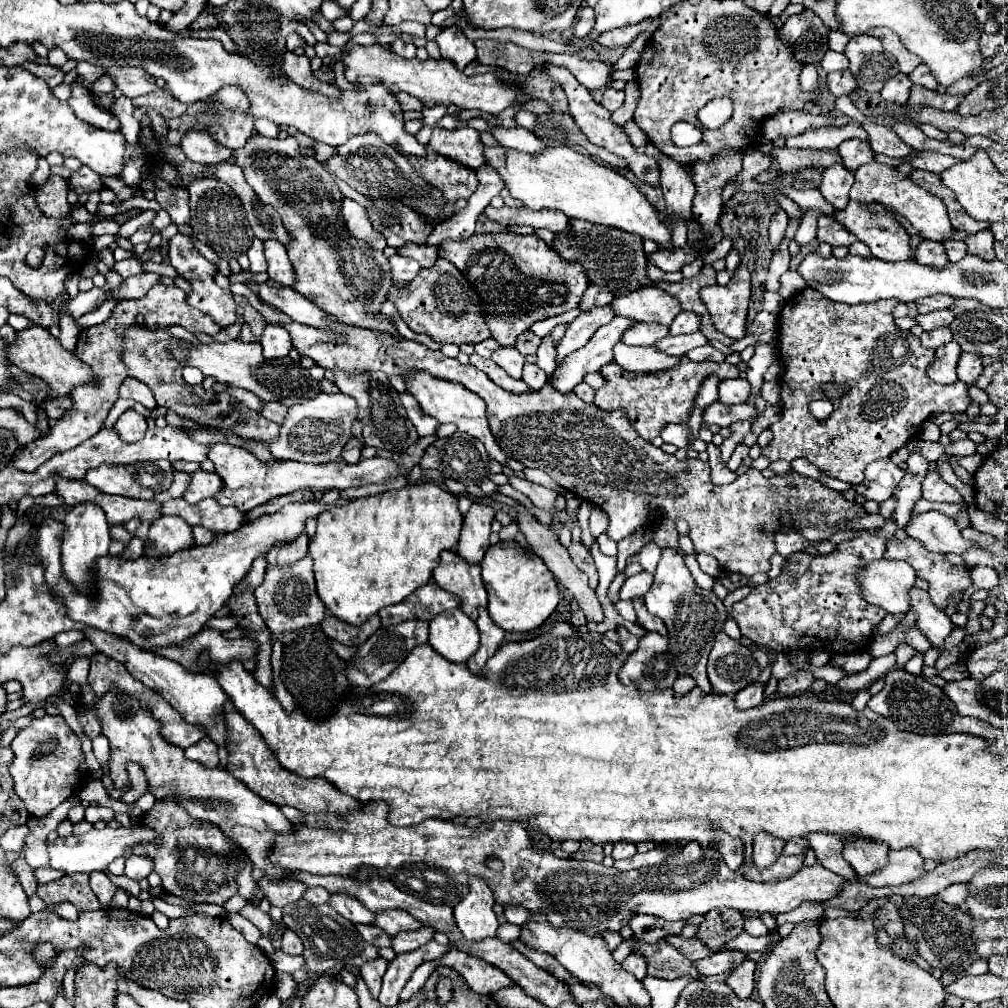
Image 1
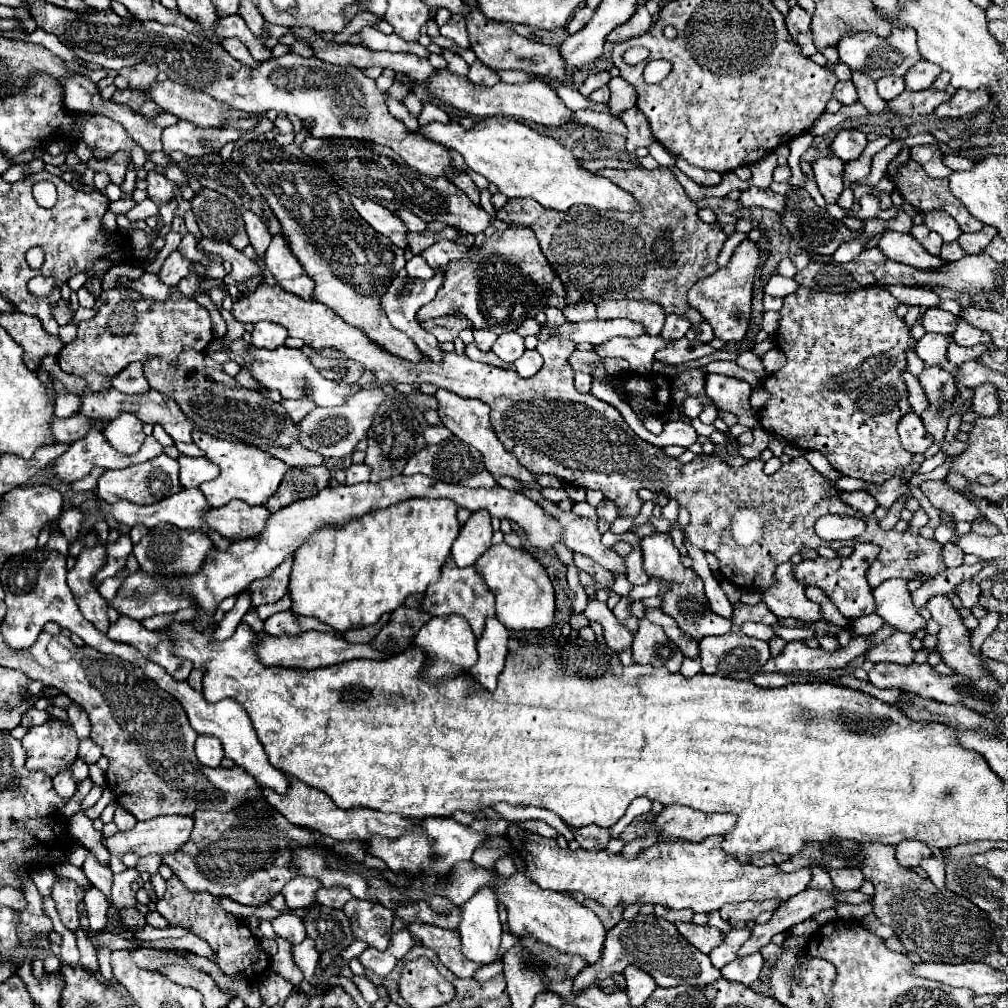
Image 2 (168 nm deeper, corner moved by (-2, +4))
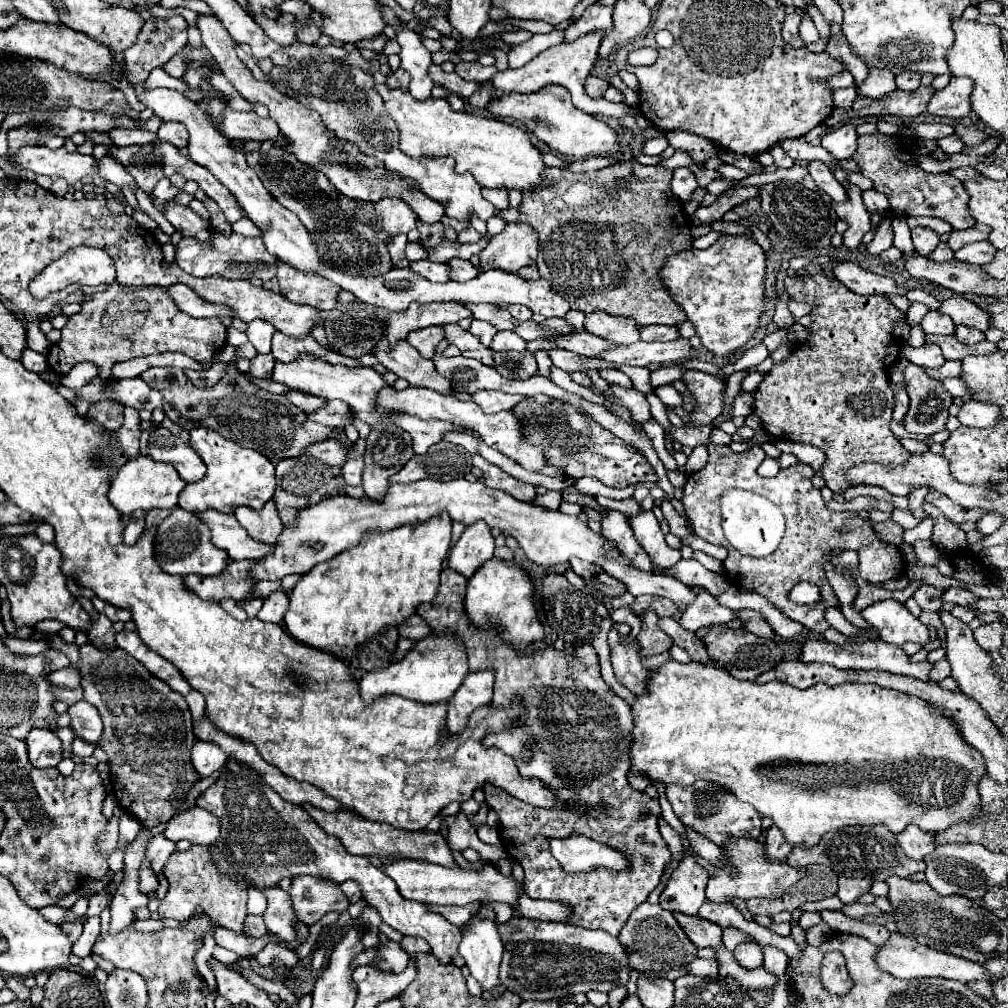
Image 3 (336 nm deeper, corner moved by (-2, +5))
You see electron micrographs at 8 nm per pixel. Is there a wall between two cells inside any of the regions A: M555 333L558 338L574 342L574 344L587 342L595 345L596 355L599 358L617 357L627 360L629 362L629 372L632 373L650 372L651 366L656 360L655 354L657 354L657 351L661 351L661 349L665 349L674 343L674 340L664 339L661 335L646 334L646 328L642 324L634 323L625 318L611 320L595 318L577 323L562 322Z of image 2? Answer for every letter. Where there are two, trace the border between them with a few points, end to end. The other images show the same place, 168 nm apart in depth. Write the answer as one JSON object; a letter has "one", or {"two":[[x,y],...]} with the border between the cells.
{"A":{"two":[[645,334],[633,338],[615,336],[595,346]]}}

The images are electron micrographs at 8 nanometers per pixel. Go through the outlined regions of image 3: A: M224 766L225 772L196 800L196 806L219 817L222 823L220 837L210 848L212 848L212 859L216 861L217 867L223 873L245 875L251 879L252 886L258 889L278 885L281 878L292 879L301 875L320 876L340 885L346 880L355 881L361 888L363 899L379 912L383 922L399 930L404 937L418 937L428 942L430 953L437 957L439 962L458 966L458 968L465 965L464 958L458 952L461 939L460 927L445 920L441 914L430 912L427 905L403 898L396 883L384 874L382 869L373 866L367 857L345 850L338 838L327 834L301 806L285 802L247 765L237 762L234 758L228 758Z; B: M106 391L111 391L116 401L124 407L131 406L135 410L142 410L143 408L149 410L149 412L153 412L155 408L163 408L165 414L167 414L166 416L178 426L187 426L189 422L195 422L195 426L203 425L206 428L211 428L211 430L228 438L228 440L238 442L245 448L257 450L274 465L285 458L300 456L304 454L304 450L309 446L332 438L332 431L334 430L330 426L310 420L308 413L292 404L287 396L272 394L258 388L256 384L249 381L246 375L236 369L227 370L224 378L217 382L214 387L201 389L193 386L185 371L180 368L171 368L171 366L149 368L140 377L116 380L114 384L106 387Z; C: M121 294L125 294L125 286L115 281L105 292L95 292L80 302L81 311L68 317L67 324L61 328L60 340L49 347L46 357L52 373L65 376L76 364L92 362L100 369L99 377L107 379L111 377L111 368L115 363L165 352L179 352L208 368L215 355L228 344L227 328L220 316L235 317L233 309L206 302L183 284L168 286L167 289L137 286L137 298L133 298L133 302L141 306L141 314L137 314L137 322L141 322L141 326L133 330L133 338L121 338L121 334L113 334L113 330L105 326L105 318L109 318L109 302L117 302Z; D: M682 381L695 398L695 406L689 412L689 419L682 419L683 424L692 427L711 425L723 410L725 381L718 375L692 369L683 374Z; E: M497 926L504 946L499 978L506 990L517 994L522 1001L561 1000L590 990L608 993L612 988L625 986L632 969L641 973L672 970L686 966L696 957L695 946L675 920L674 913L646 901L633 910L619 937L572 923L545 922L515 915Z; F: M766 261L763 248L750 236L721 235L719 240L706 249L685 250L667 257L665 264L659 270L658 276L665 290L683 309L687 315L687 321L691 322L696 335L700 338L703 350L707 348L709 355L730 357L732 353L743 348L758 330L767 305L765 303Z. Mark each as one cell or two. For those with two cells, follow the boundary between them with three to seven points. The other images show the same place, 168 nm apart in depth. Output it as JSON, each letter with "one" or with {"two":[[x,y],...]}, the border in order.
{"A":"one","B":{"two":[[139,377],[148,385],[155,387],[161,392],[163,407]]},"C":{"two":[[167,289],[166,292],[173,303],[191,316],[198,318],[219,317]]},"D":"one","E":{"two":[[619,937],[618,939],[629,954],[628,964],[632,968]]},"F":"one"}

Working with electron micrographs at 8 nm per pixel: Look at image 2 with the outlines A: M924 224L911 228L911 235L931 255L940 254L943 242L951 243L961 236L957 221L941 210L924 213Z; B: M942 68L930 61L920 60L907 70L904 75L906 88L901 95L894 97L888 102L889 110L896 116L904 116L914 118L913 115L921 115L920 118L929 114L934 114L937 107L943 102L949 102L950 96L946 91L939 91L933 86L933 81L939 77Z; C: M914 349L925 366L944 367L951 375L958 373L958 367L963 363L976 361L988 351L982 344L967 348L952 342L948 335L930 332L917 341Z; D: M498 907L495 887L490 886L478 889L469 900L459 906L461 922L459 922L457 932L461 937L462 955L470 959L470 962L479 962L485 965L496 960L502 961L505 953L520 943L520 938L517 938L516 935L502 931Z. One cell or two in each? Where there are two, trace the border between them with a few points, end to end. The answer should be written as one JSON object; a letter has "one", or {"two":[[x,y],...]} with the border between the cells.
{"A":{"two":[[923,224],[936,232],[944,241]]},"B":{"two":[[931,87],[921,90],[906,88]]},"C":{"two":[[952,342],[946,349],[945,356],[957,367]]},"D":{"two":[[504,933],[500,937],[499,948],[496,953],[497,959]]}}

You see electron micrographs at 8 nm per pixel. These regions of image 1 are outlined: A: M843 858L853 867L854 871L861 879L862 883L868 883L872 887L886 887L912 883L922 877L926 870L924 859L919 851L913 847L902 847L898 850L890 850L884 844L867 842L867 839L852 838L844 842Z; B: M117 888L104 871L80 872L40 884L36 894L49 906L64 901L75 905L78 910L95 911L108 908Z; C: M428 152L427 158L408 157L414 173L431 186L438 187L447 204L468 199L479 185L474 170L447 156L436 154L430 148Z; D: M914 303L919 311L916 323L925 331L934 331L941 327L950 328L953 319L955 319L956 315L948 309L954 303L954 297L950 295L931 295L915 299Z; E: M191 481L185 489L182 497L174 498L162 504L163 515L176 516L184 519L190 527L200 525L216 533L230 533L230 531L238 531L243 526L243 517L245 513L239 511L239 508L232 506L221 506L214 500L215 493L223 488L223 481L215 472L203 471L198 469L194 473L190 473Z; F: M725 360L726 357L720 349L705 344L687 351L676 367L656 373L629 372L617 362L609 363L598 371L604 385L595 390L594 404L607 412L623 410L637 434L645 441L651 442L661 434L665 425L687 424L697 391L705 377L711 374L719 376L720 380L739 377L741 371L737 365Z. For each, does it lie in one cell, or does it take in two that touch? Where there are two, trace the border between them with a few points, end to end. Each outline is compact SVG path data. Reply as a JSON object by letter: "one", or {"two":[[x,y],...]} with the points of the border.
{"A":{"two":[[890,850],[887,853],[885,865],[876,873],[871,873],[863,878]]},"B":{"two":[[90,874],[90,889],[102,907]]},"C":"one","D":{"two":[[947,309],[939,308],[931,312],[919,314]]},"E":{"two":[[182,498],[192,503],[198,502],[203,498],[213,498]]},"F":{"two":[[683,357],[695,361],[724,361]]}}

